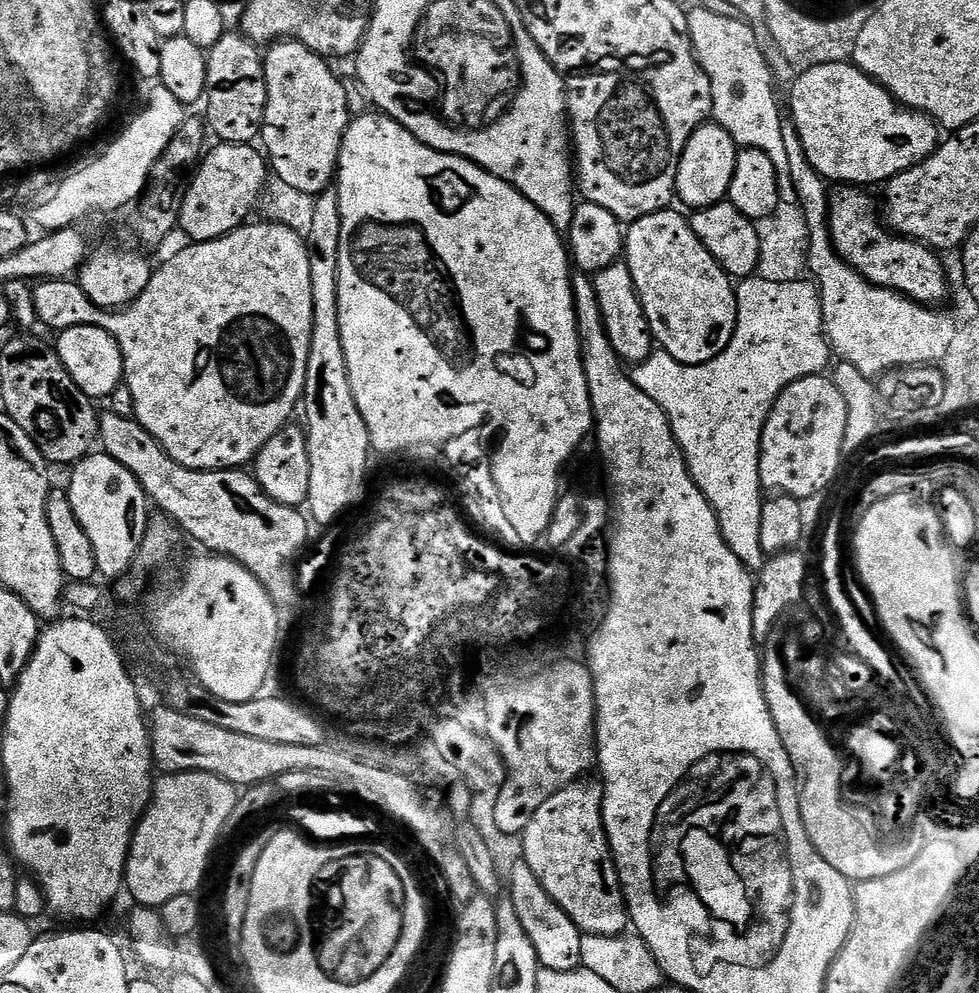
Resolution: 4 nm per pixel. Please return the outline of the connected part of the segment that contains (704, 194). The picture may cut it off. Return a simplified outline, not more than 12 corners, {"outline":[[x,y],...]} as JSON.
{"outline":[[705,122],[686,142],[677,201],[699,210],[721,203],[738,145]]}

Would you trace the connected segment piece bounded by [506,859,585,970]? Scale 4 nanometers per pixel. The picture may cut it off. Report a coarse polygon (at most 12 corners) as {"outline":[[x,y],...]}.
{"outline":[[523,859],[506,899],[541,968],[581,967],[585,933]]}

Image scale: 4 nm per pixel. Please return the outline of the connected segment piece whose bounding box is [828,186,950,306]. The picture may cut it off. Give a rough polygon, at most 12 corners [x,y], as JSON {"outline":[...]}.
{"outline":[[867,191],[831,193],[836,253],[871,284],[925,306],[949,299],[946,264],[893,234]]}

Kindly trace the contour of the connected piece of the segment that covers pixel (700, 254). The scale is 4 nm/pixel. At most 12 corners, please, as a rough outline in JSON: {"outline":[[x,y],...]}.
{"outline":[[683,211],[631,221],[626,263],[670,358],[718,358],[733,277]]}

